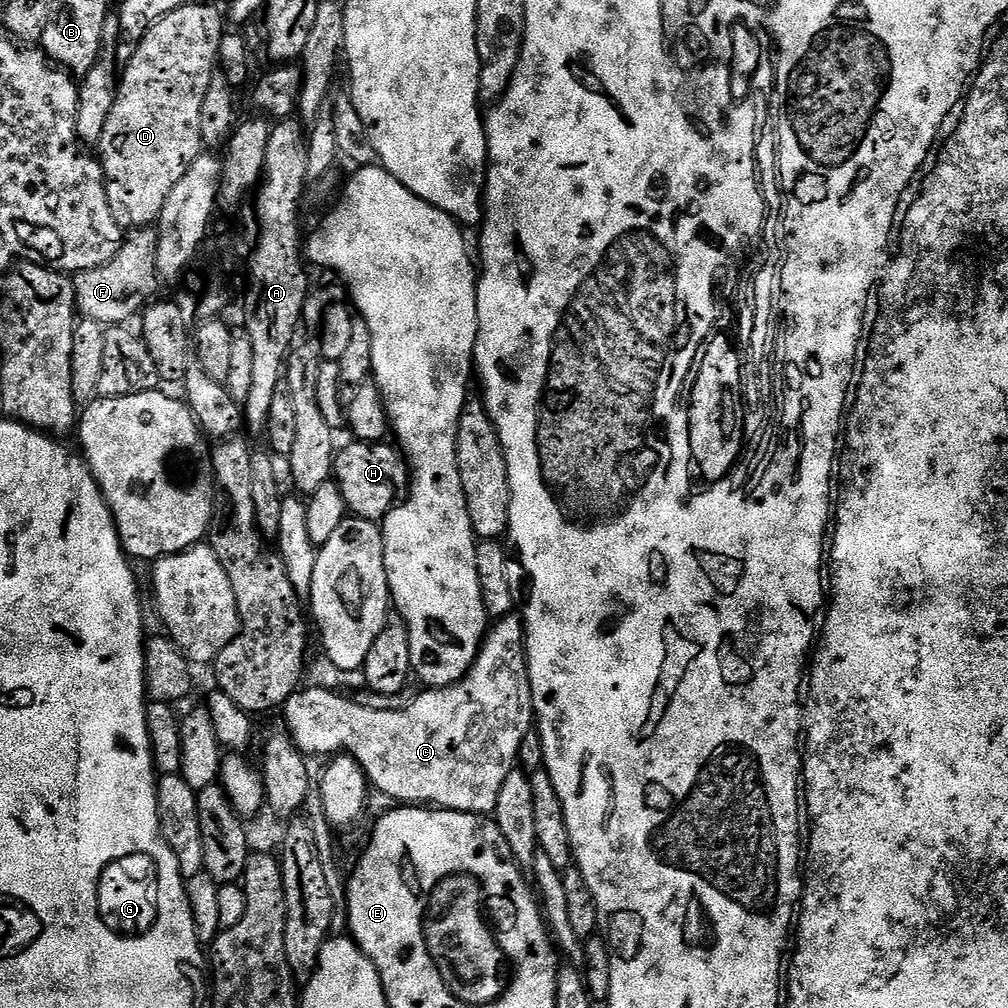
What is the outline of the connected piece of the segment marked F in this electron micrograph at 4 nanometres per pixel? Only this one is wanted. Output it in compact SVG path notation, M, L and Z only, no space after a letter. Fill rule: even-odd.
M151 227L137 228L124 237L124 244L102 266L82 270L71 277L76 295L76 306L81 317L96 320L103 326L124 326L131 316L139 317L149 303L148 295L158 284L156 274L156 233Z

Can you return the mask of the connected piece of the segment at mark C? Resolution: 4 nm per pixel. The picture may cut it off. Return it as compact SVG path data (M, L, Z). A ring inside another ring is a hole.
M519 615L501 616L491 625L490 631L485 635L484 642L480 646L480 652L476 655L476 661L472 669L461 678L460 683L451 684L445 688L428 688L424 693L420 692L412 697L406 707L398 712L394 710L372 710L367 706L358 706L355 699L346 697L339 691L332 691L323 687L301 687L284 703L282 715L288 725L287 731L296 742L297 748L305 754L313 752L316 756L327 757L343 750L347 755L354 756L364 770L365 777L373 789L385 792L393 796L396 802L423 802L428 806L435 806L440 810L449 812L478 812L481 814L495 813L498 802L498 790L502 790L502 782L506 782L506 774L514 771L518 764L520 743L527 732L533 731L534 713L532 710L532 691L530 690L530 674L528 673L528 645L524 621Z

